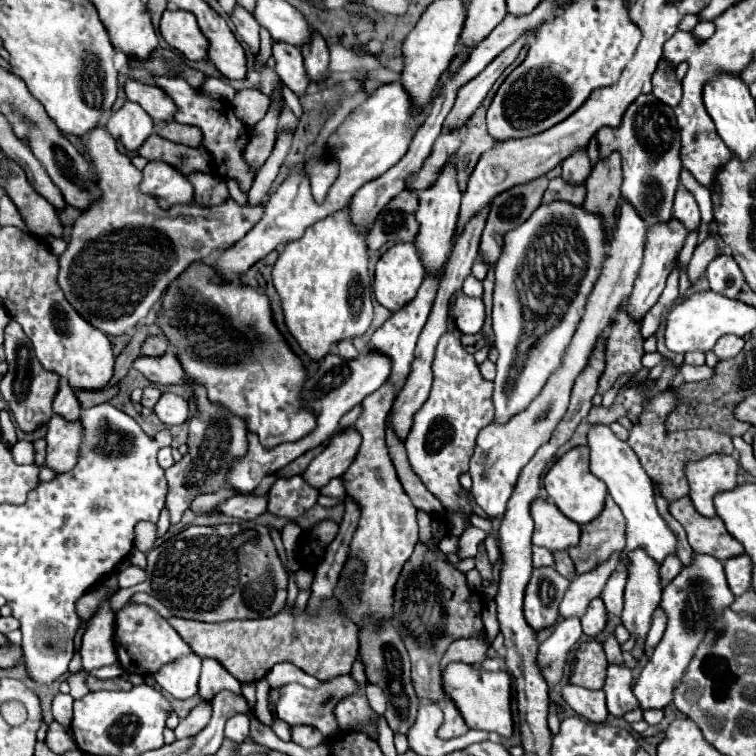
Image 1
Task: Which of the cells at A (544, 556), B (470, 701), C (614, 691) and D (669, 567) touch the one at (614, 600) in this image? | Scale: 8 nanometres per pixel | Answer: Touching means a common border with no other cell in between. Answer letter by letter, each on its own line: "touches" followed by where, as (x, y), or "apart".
A: apart
B: apart
C: apart
D: apart

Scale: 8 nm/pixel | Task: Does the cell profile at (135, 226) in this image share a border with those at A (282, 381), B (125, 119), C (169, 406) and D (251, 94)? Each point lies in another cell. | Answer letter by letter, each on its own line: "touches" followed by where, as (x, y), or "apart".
A: touches (178, 277)
B: touches (115, 140)
C: apart
D: apart

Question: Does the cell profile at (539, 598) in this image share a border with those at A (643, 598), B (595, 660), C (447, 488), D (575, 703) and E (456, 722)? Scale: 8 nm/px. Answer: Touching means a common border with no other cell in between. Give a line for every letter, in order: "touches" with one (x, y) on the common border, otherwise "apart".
A: apart
B: apart
C: apart
D: apart
E: apart

